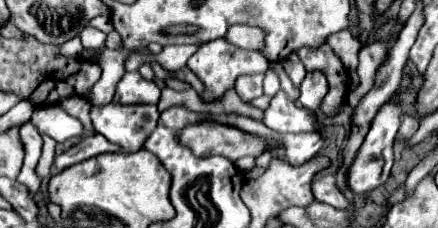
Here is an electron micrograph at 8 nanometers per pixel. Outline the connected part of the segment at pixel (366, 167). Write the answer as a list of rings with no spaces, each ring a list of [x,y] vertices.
[[[388,101],[380,107],[380,111],[376,113],[372,127],[360,147],[360,153],[354,161],[354,165],[348,171],[348,187],[358,193],[358,195],[368,195],[374,189],[382,187],[388,177],[390,177],[390,169],[394,165],[394,153],[392,153],[392,145],[394,145],[394,137],[400,129],[400,119],[402,119],[402,105],[396,101]]]

